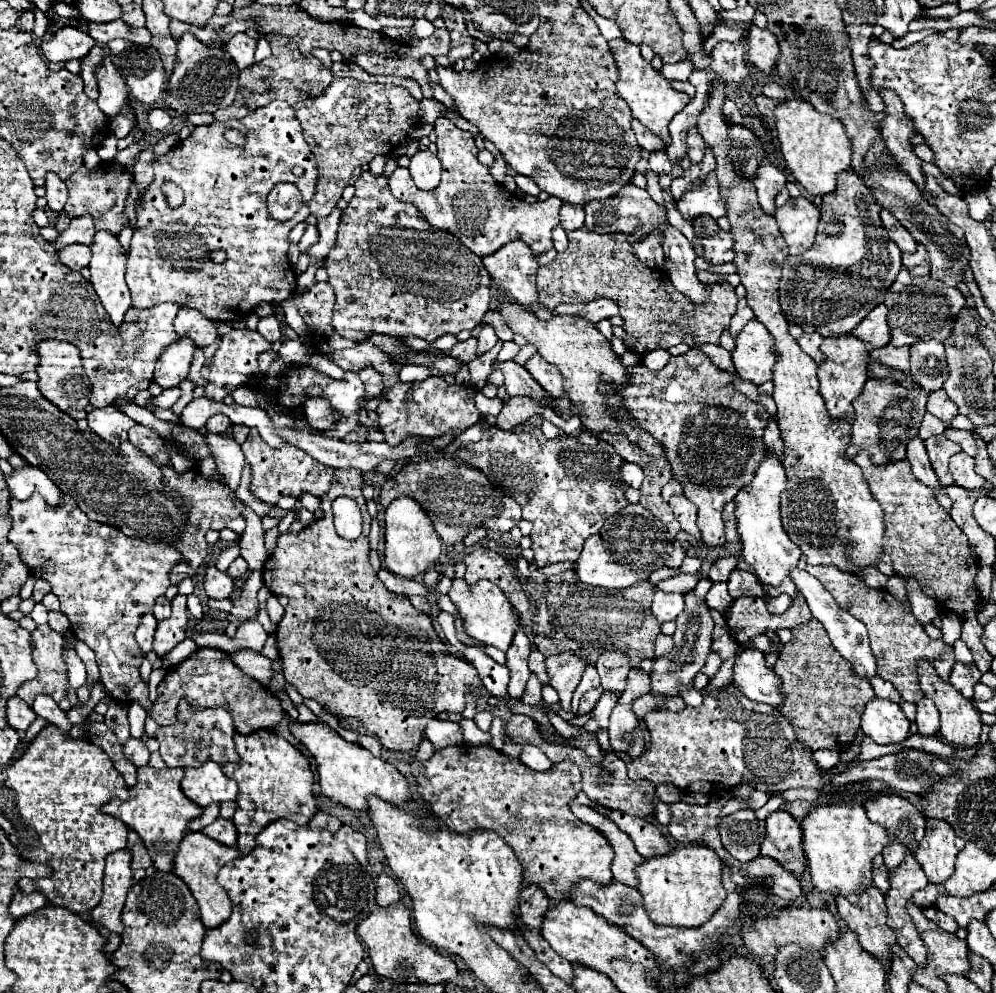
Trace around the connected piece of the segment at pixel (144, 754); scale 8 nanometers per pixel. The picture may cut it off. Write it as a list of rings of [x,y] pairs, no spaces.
[[[130,738],[126,744],[124,744],[124,756],[134,764],[134,766],[146,766],[148,764],[148,758],[150,758],[150,752],[146,748],[146,744],[142,740],[136,740],[136,738]]]

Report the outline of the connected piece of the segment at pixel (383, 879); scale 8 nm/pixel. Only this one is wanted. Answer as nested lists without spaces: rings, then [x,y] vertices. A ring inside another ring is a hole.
[[[380,874],[378,882],[376,882],[376,902],[378,902],[378,906],[390,906],[398,900],[400,900],[400,894],[398,894],[396,880],[392,876]]]

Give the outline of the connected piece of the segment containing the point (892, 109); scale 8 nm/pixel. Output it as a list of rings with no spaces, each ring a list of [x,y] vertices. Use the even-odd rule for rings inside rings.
[[[878,90],[882,102],[886,104],[884,120],[880,122],[880,132],[886,144],[886,150],[896,160],[902,172],[906,172],[920,192],[924,192],[924,174],[920,168],[920,158],[914,154],[914,148],[910,144],[912,134],[912,122],[904,120],[904,104],[892,90]]]

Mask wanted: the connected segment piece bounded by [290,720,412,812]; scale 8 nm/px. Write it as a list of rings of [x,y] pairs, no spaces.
[[[322,720],[306,722],[306,724],[290,724],[290,732],[300,740],[306,750],[314,756],[316,768],[318,768],[318,784],[320,792],[330,798],[332,802],[338,802],[342,806],[348,806],[358,812],[366,812],[366,796],[378,796],[390,804],[410,804],[410,792],[406,778],[388,762],[382,758],[372,756],[368,750],[364,750],[358,744],[346,742],[340,734],[336,734],[328,724]]]

